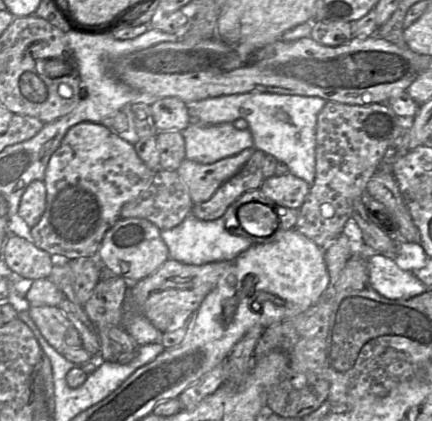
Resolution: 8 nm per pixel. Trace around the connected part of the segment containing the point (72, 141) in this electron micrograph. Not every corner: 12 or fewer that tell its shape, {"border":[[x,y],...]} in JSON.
{"border":[[101,123],[67,131],[29,238],[96,257],[154,171]]}

